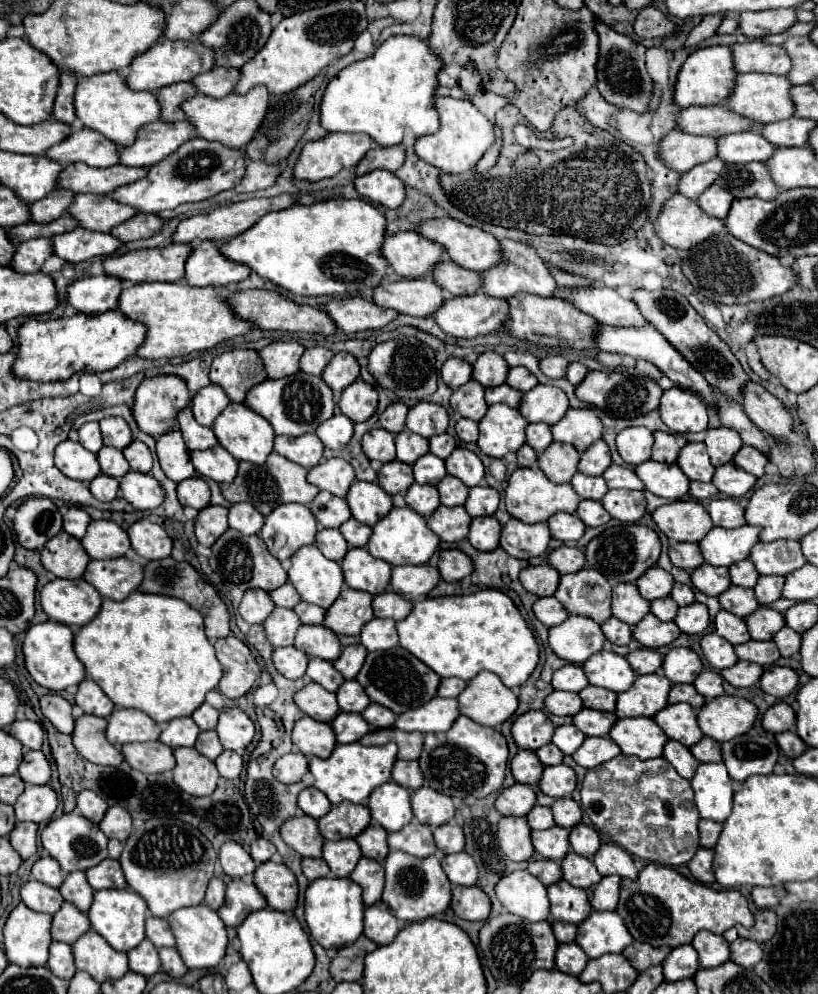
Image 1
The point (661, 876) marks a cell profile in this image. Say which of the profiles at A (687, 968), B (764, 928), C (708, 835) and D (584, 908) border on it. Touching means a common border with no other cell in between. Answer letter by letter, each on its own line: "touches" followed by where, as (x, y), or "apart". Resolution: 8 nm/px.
A: touches (680, 945)
B: touches (745, 926)
C: apart
D: apart

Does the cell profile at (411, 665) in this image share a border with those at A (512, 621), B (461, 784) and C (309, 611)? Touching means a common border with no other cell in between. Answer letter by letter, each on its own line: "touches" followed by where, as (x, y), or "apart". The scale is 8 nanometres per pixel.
A: touches (420, 660)
B: apart
C: apart

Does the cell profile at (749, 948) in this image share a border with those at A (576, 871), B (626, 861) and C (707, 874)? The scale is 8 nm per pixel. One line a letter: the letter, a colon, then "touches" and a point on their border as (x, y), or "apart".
A: apart
B: apart
C: apart

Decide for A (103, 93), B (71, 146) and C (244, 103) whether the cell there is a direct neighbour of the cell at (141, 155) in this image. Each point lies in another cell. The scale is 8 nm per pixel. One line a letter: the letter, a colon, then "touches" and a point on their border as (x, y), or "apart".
A: touches (136, 132)
B: touches (117, 155)
C: touches (193, 127)

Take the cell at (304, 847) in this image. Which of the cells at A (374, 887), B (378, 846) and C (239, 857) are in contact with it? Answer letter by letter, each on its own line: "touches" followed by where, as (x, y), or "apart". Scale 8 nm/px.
A: apart
B: apart
C: apart

